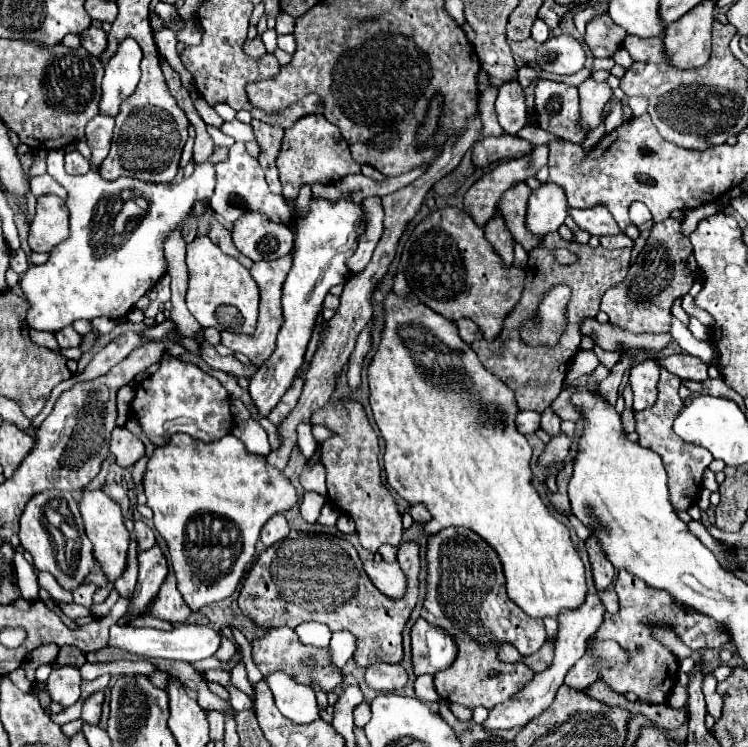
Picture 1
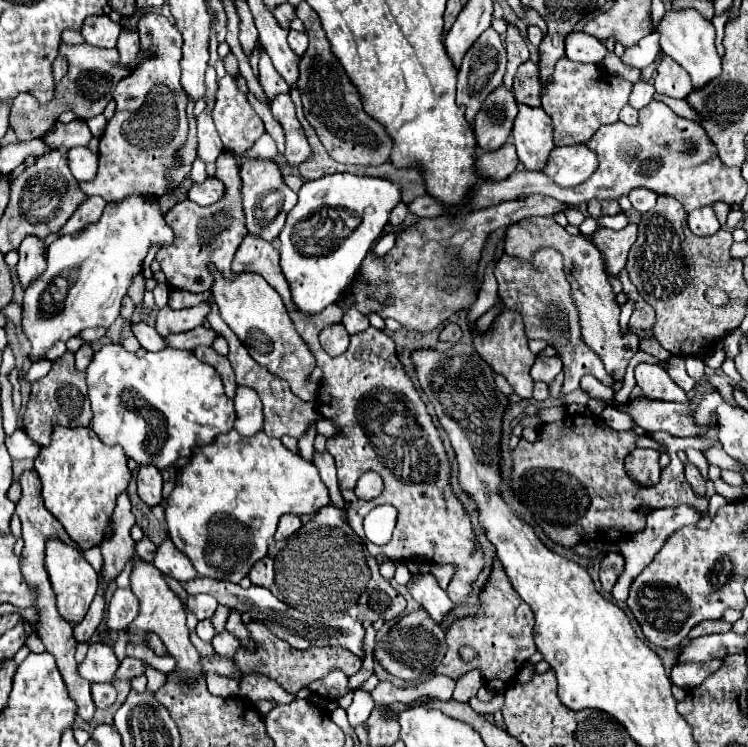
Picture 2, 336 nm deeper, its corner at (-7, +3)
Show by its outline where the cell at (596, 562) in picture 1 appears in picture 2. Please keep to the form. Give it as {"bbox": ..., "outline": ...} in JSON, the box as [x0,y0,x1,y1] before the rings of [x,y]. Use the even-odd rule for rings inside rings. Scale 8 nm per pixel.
{"bbox":[600,552,624,592],"outline":[[[612,552],[612,554],[606,554],[606,556],[602,558],[602,564],[600,564],[600,582],[602,582],[602,588],[604,588],[606,592],[612,590],[612,586],[616,584],[622,568],[624,568],[624,558],[622,558],[622,554]]]}

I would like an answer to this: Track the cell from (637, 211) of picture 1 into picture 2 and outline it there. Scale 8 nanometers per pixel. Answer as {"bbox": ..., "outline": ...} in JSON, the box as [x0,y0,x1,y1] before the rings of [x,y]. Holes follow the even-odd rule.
{"bbox":[628,188,658,212],"outline":[[[634,188],[630,194],[628,194],[628,198],[630,198],[630,202],[632,202],[632,206],[638,210],[638,212],[648,212],[650,208],[654,208],[654,204],[656,204],[656,200],[658,200],[658,196],[652,192],[652,190],[648,190],[648,188]]]}

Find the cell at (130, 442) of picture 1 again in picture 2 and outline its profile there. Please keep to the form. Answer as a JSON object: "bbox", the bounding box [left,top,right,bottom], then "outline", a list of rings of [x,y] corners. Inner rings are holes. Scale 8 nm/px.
{"bbox":[136,466,162,506],"outline":[[[140,466],[136,472],[138,496],[148,506],[162,502],[162,476],[156,466]]]}

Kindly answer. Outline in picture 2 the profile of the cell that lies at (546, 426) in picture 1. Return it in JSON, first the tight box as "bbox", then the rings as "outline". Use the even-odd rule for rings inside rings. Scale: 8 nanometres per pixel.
{"bbox":[494,248,612,400],"outline":[[[552,248],[538,250],[532,262],[522,262],[512,256],[502,256],[500,262],[494,268],[496,280],[498,280],[498,296],[504,300],[504,306],[510,310],[518,310],[524,318],[526,326],[526,336],[528,338],[542,338],[548,340],[556,350],[560,352],[560,360],[564,362],[564,384],[560,390],[560,400],[564,400],[568,394],[572,394],[580,386],[580,378],[586,372],[598,372],[598,380],[606,386],[612,384],[612,376],[604,370],[602,360],[584,344],[580,336],[580,326],[578,326],[578,314],[570,298],[570,284],[566,282],[564,276],[564,264],[560,252]]]}

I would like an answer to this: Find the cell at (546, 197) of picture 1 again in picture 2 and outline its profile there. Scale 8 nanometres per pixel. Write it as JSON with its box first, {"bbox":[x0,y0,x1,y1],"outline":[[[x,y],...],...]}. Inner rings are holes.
{"bbox":[542,144,598,188],"outline":[[[574,144],[554,148],[542,172],[548,178],[552,178],[554,184],[560,188],[576,188],[578,184],[586,182],[596,168],[598,168],[596,154],[584,144]]]}

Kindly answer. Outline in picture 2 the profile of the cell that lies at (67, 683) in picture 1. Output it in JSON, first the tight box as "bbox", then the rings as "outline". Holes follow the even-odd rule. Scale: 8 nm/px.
{"bbox":[78,642,118,682],"outline":[[[96,642],[90,644],[84,662],[78,664],[78,674],[88,682],[112,682],[116,668],[118,660],[114,650],[104,642]]]}

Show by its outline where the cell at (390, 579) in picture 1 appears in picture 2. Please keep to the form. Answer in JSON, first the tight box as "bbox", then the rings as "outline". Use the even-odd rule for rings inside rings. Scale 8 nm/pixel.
{"bbox":[408,572,454,622],"outline":[[[426,572],[426,574],[416,574],[408,582],[408,590],[412,598],[432,616],[432,620],[442,622],[444,614],[452,610],[454,602],[448,598],[448,594],[438,586],[438,580]]]}

